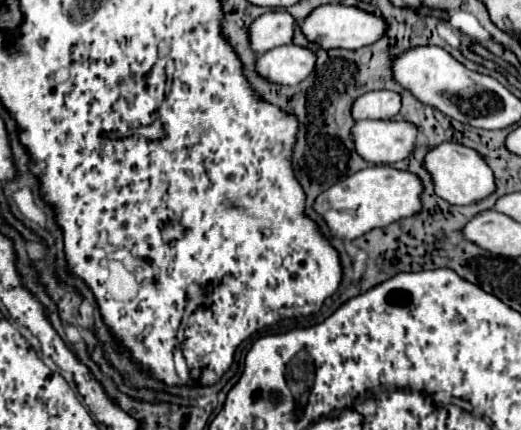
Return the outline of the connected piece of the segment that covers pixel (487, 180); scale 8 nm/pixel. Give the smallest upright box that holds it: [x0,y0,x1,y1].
[423,141,495,205]

